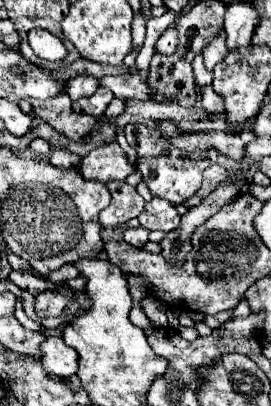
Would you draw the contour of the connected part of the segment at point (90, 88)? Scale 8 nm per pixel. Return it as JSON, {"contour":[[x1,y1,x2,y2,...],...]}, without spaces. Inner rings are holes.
{"contour":[[76,76,72,78,72,88,68,88,68,96,72,100,80,100,82,96,92,96,98,90,98,80,92,76]]}

